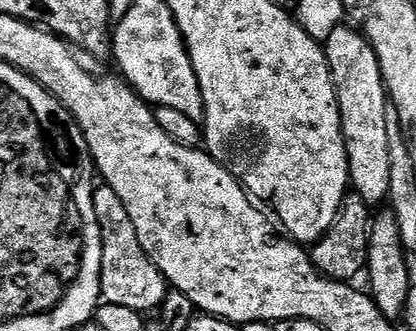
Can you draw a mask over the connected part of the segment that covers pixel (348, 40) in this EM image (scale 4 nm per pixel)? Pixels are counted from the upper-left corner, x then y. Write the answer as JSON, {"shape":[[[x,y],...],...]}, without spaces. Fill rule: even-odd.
{"shape":[[[344,24],[330,32],[323,47],[340,105],[351,189],[369,204],[383,203],[390,188],[390,139],[386,137],[386,108],[390,103],[384,93],[378,56],[374,56],[374,48],[370,48],[359,29]]]}

